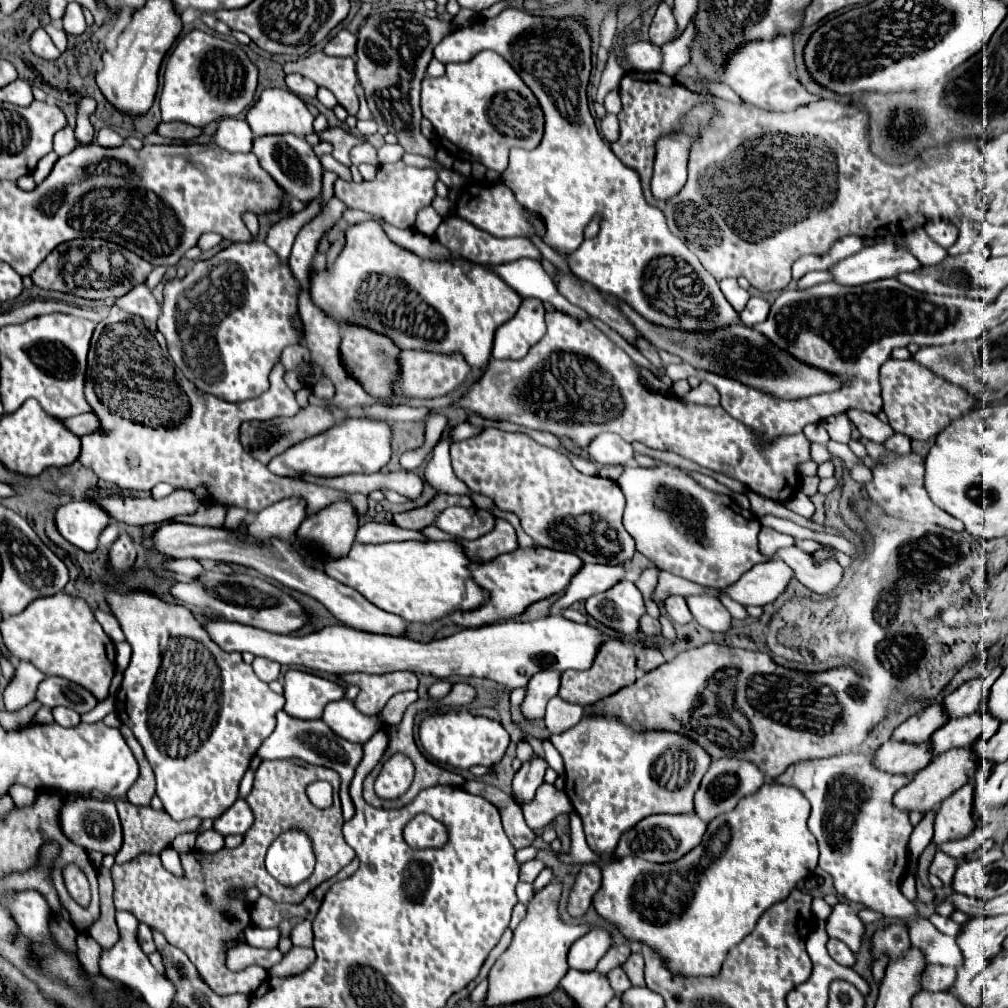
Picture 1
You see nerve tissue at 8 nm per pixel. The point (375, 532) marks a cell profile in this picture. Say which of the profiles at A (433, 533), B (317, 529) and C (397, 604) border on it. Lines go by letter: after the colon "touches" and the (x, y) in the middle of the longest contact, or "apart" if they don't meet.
A: touches (424, 535)
B: touches (356, 532)
C: touches (391, 541)

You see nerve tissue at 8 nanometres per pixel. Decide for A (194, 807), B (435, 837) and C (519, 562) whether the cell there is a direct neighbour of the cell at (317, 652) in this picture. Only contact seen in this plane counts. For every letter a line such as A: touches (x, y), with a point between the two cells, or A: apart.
A: touches (215, 642)
B: apart
C: touches (482, 626)

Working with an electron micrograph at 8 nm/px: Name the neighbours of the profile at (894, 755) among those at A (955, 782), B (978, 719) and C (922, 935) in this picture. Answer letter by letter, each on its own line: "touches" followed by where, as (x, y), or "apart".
A: touches (924, 766)
B: touches (930, 749)
C: touches (889, 771)

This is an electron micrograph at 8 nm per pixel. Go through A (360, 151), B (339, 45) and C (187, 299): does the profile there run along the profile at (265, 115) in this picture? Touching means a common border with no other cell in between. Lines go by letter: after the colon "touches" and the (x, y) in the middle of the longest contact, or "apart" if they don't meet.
A: apart
B: apart
C: apart

